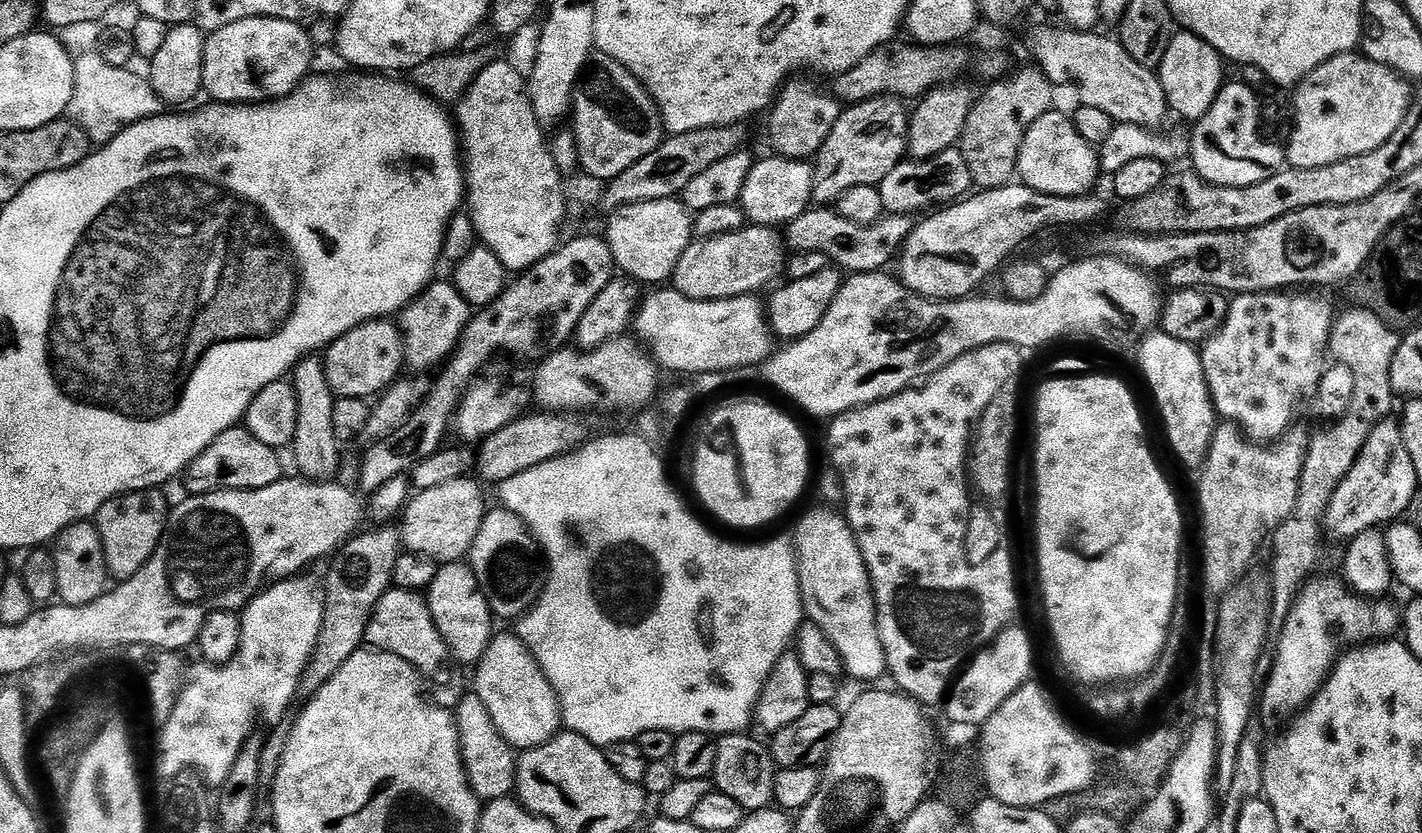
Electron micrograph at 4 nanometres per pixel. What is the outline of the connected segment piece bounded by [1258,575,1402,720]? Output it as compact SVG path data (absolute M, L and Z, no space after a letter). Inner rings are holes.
M1339 575L1315 576L1300 589L1284 627L1278 632L1280 641L1276 644L1276 657L1272 660L1264 693L1260 692L1258 696L1260 708L1268 720L1283 712L1295 713L1320 691L1338 659L1336 636L1332 628L1336 632L1348 632L1349 638L1356 640L1352 642L1372 642L1377 638L1395 637L1402 624L1401 609L1387 604L1387 599L1365 598L1353 592Z

